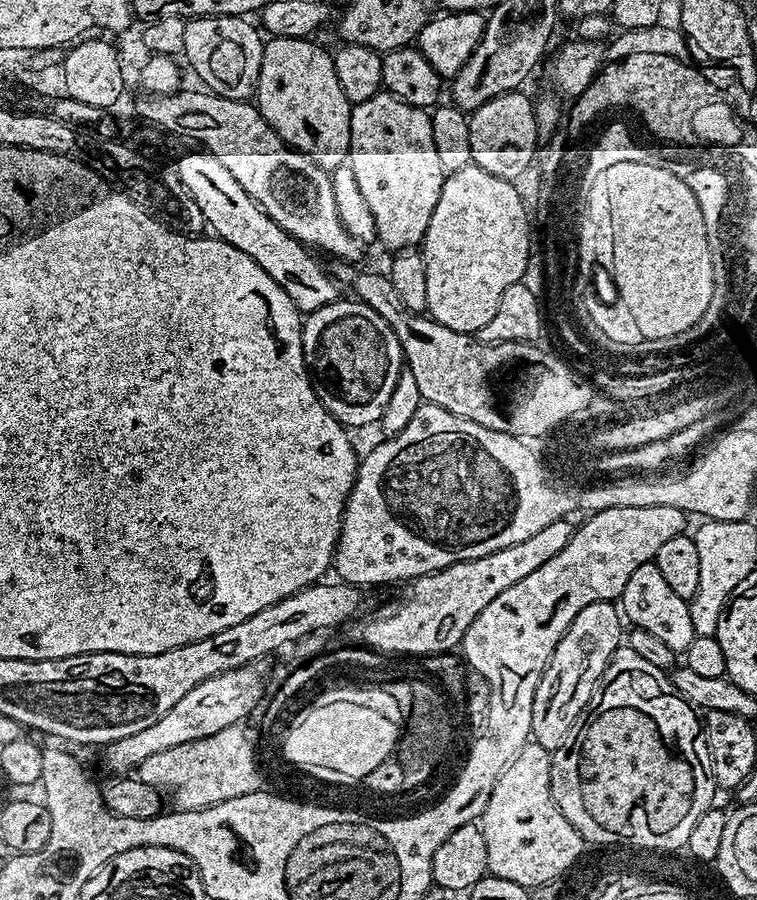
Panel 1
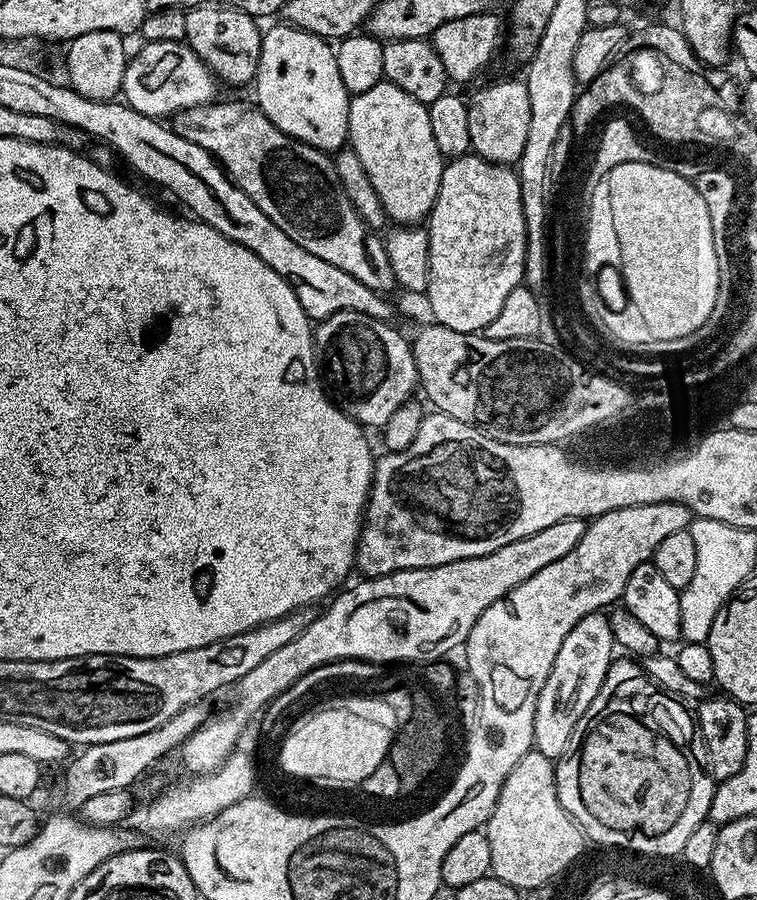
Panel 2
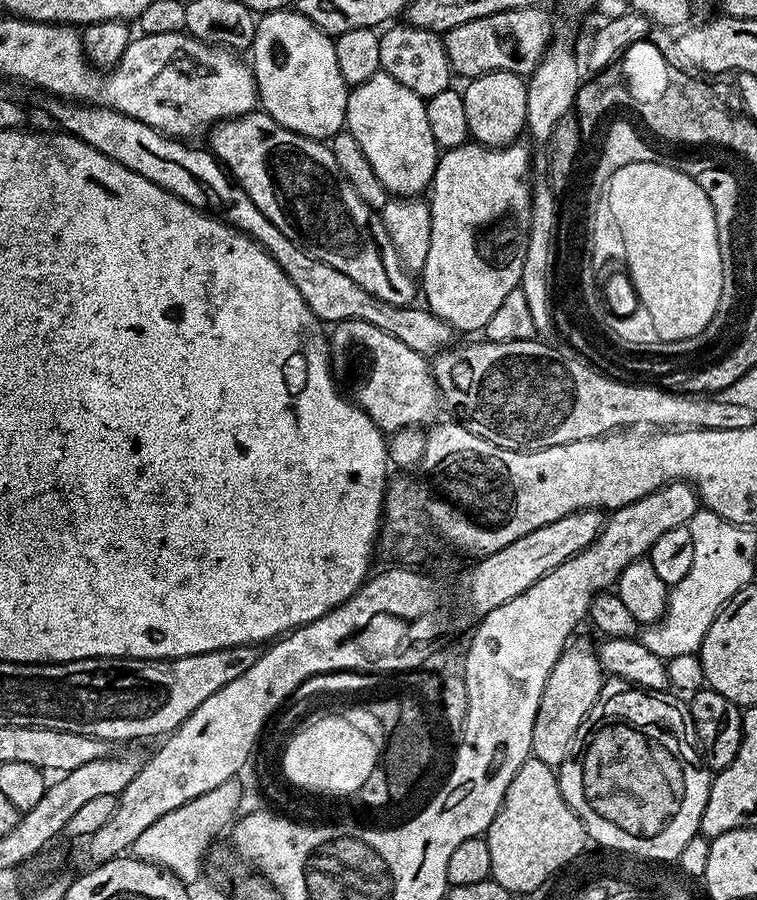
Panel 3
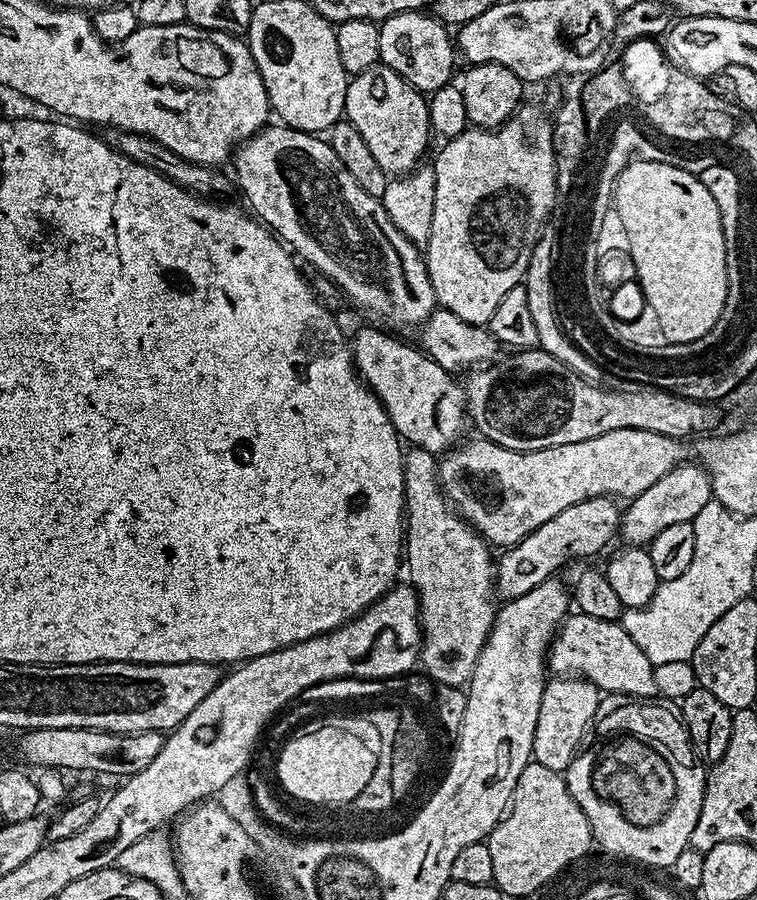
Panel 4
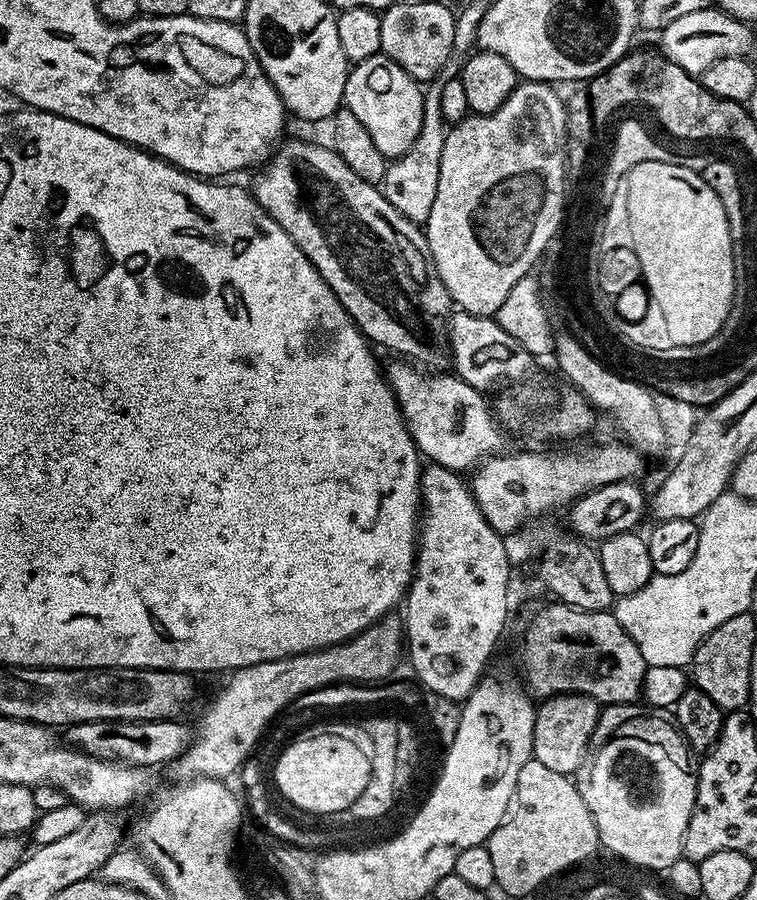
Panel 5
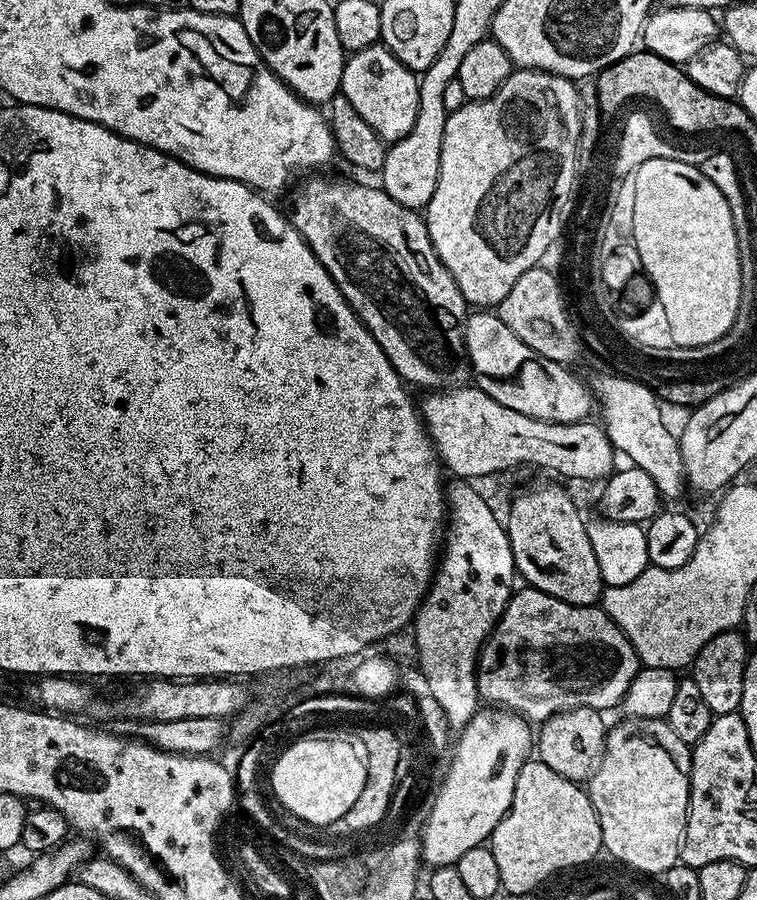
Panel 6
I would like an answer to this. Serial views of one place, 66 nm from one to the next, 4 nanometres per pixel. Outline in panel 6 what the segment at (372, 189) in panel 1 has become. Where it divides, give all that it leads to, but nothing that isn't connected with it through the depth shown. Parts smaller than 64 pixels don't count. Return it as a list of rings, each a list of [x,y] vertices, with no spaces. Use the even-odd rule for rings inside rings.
[[[378,43],[351,53],[345,59],[340,92],[350,98],[354,110],[374,126],[374,134],[393,142],[406,138],[414,126],[419,110],[419,86],[417,73],[409,70],[383,43]]]

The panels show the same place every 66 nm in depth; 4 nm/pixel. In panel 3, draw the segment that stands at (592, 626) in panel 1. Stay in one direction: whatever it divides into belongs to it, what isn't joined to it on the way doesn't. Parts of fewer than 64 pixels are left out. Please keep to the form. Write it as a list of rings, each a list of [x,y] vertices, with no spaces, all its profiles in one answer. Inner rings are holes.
[[[575,646],[564,649],[546,678],[538,714],[534,718],[531,755],[535,759],[546,762],[546,766],[553,770],[559,769],[560,763],[568,757],[568,751],[572,748],[578,726],[582,726],[582,722],[590,714],[605,683],[606,676],[600,673],[600,664],[590,649]]]

